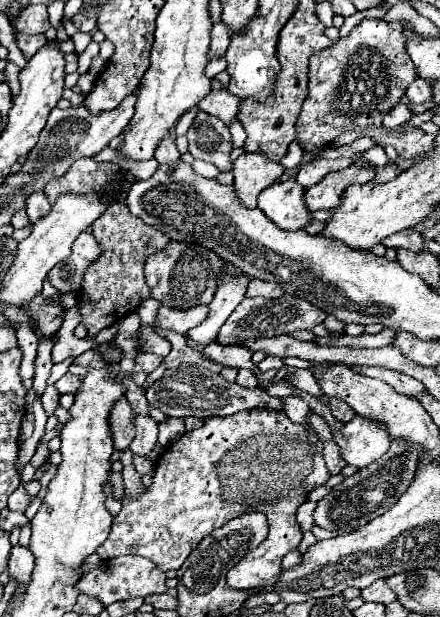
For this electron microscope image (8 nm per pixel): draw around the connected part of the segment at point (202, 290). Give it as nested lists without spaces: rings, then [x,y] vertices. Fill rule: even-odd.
[[[170,242],[162,252],[148,258],[144,274],[146,284],[150,286],[150,296],[158,300],[162,306],[188,310],[200,304],[210,304],[218,286],[218,272],[222,268],[222,260],[212,254],[212,250],[202,246],[192,246],[184,242]]]

